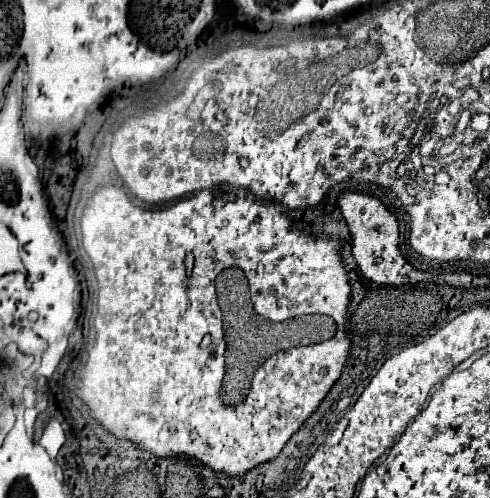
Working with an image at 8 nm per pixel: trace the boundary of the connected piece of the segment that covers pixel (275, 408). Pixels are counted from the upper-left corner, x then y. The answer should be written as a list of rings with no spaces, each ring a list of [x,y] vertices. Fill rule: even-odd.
[[[109,184],[109,186],[97,188],[95,194],[85,204],[85,210],[81,216],[81,240],[83,240],[85,252],[89,254],[95,266],[99,296],[97,296],[97,316],[93,322],[95,344],[87,352],[87,362],[79,374],[77,398],[85,404],[85,408],[89,410],[89,416],[95,422],[99,422],[111,436],[133,442],[135,446],[151,452],[157,458],[179,458],[179,456],[195,458],[207,468],[211,468],[215,474],[241,478],[255,466],[277,458],[281,448],[305,424],[305,420],[319,408],[321,400],[329,394],[333,384],[339,380],[343,366],[349,358],[349,350],[351,350],[351,340],[347,338],[347,332],[345,332],[345,318],[347,318],[347,308],[351,302],[351,286],[349,286],[347,270],[341,262],[339,240],[329,238],[327,234],[313,236],[311,232],[291,224],[289,214],[279,204],[261,200],[253,196],[251,192],[247,192],[245,198],[225,200],[221,206],[215,206],[213,192],[201,190],[201,192],[195,192],[191,198],[183,198],[171,204],[169,208],[155,210],[155,208],[141,208],[133,204],[129,196],[123,192],[123,188]],[[189,254],[193,254],[193,266],[185,264]],[[221,312],[223,312],[225,330],[221,324]],[[205,336],[211,338],[207,344],[203,344]],[[255,354],[263,354],[263,360],[257,360]]]

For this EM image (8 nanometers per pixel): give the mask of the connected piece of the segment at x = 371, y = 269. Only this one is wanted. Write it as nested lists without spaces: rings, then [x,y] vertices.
[[[341,192],[337,198],[337,204],[351,230],[353,258],[357,260],[357,266],[365,278],[377,284],[387,284],[387,286],[417,284],[423,280],[423,272],[413,268],[401,256],[397,218],[387,210],[387,206],[379,198],[369,194],[359,194],[359,192]]]

